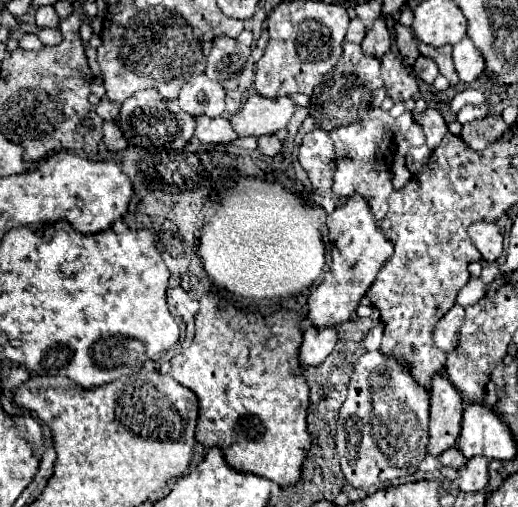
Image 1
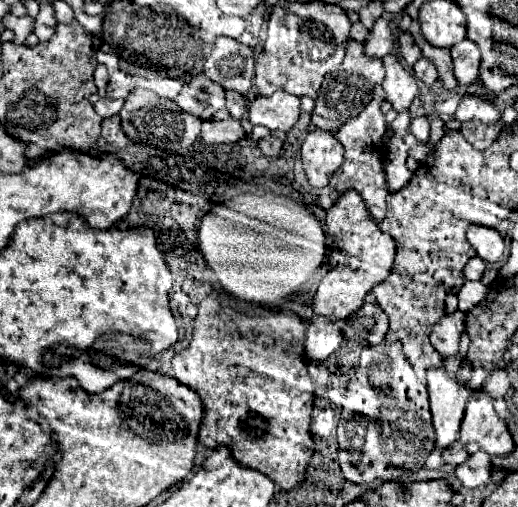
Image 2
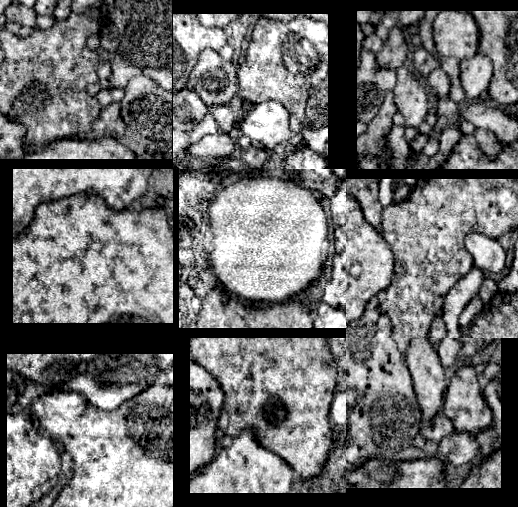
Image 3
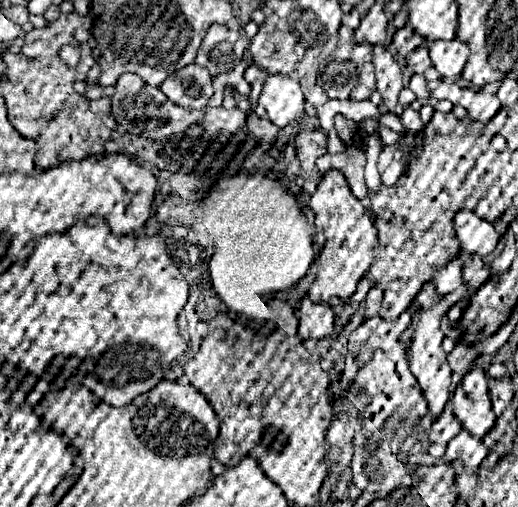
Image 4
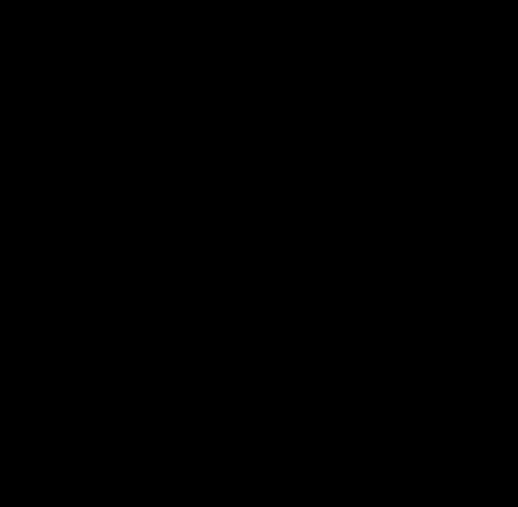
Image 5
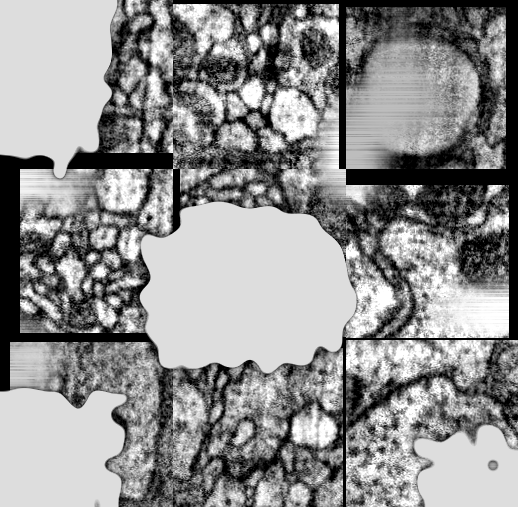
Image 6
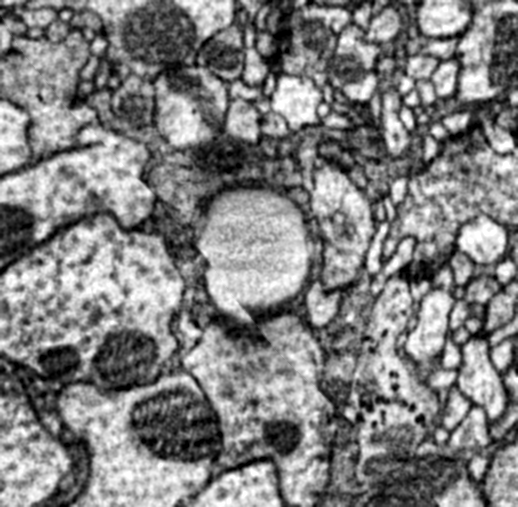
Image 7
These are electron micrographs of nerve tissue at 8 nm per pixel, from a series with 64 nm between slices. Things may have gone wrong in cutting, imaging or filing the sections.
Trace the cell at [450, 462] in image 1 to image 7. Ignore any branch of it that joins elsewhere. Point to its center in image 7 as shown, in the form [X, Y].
[457, 409]

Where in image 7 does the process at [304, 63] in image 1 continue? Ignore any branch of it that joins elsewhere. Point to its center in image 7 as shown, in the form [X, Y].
[309, 37]

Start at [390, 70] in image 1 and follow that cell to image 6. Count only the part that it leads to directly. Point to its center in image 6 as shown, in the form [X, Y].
[72, 267]

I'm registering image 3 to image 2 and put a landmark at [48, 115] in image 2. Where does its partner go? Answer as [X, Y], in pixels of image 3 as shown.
[47, 105]

